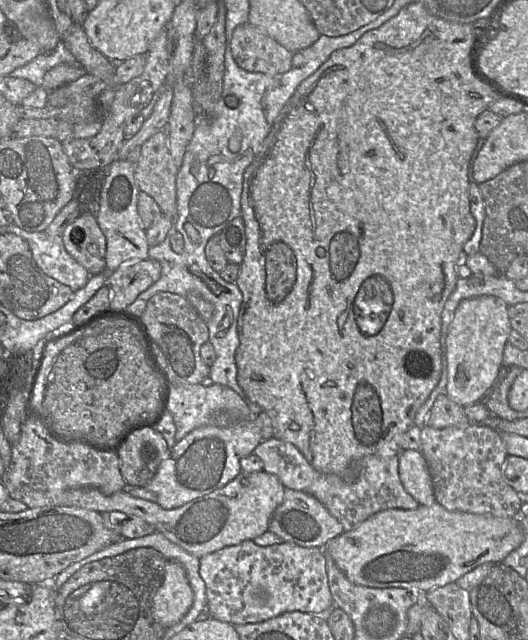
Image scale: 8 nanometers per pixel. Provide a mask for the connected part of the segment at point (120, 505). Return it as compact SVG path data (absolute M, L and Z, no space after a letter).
M262 470L251 473L241 472L224 487L174 509L164 509L157 502L134 497L125 490L105 495L99 489L93 487L76 488L62 492L57 496L57 506L80 507L99 513L120 511L138 516L150 524L154 531L162 533L167 539L185 551L201 558L224 547L237 545L246 540L253 540L265 533L268 530L275 509L283 500L284 491L285 487L276 475Z

